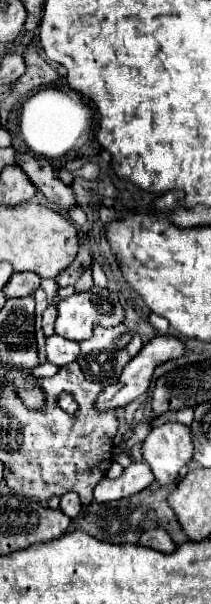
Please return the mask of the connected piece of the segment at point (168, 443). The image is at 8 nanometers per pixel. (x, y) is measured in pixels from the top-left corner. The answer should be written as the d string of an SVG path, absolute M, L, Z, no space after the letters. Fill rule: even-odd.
M178 421L154 427L146 437L142 451L160 485L176 483L180 469L192 459L194 453L190 427Z

